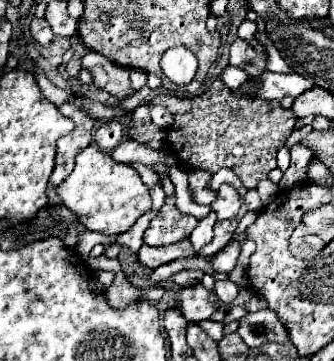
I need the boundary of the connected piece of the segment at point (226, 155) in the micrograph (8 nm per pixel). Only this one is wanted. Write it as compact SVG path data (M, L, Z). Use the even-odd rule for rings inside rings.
M214 80L202 94L192 98L178 98L174 94L156 96L150 104L142 104L132 112L134 126L150 122L152 104L162 104L174 114L174 124L166 130L166 144L182 170L204 168L214 174L220 168L230 168L236 172L244 188L256 188L256 184L276 168L276 152L296 124L294 112L284 110L280 102L262 102L230 94L222 80Z

